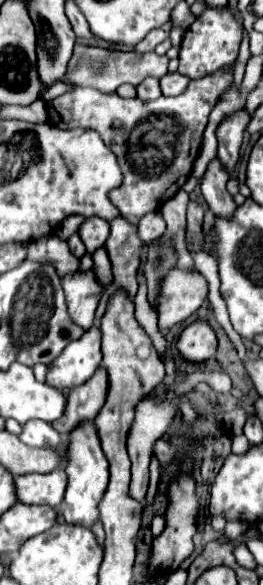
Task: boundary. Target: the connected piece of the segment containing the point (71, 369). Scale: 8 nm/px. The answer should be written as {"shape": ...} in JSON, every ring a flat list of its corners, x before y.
{"shape":[[94,325,80,339,66,345,64,353,48,365,46,383,56,389,72,389,86,383,102,367,102,331]]}

